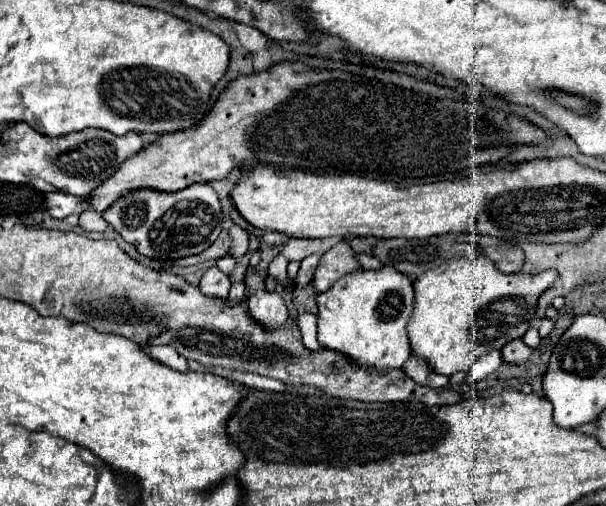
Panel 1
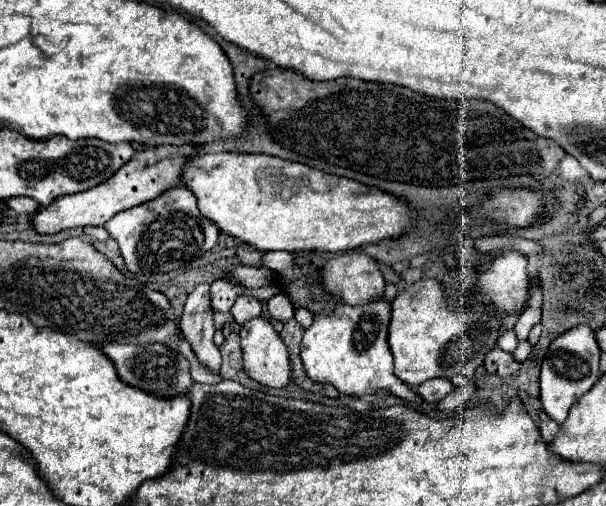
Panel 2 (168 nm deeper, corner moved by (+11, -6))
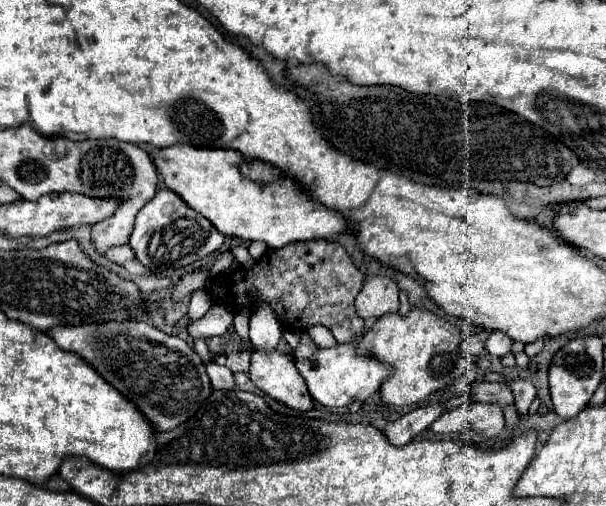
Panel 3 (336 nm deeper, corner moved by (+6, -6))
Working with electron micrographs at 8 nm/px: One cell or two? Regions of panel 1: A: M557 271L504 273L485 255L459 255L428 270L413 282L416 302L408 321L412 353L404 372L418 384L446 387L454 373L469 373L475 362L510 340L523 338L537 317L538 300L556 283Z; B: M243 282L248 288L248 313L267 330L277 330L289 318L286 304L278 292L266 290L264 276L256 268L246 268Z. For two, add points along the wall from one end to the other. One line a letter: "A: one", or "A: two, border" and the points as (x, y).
A: two, border (412, 352), (419, 359), (423, 359), (435, 372), (448, 377)
B: one

